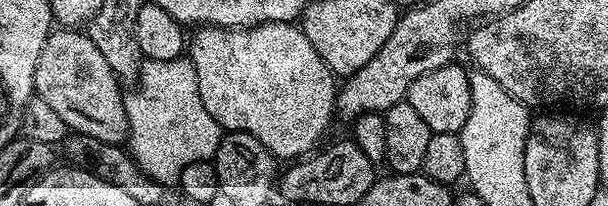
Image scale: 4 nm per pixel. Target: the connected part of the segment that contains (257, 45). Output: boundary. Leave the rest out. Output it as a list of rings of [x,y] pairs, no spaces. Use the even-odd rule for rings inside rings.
[[[276,21],[253,25],[249,29],[217,29],[207,25],[194,33],[197,34],[194,37],[192,34],[187,45],[187,57],[195,67],[195,75],[199,75],[203,107],[211,111],[211,119],[218,121],[222,130],[246,133],[259,139],[259,143],[263,143],[263,147],[277,159],[301,159],[318,148],[317,140],[335,121],[339,85],[335,74],[323,63],[319,51],[311,47],[300,27],[287,21]]]

